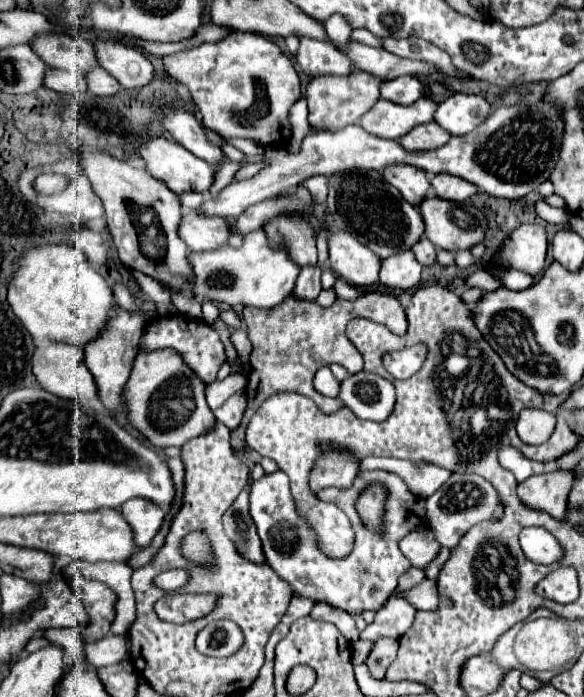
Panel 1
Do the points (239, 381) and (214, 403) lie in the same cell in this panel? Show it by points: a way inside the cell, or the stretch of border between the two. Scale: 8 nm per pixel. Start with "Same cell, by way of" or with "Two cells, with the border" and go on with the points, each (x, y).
Same cell, by way of (222, 390)

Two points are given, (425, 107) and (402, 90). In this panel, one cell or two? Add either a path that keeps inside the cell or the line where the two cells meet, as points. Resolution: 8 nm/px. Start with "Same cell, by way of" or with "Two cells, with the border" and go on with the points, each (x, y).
Two cells, with the border (380, 98), (387, 101), (392, 101), (393, 103), (398, 103), (399, 105), (407, 106), (417, 101), (417, 99), (426, 96)

